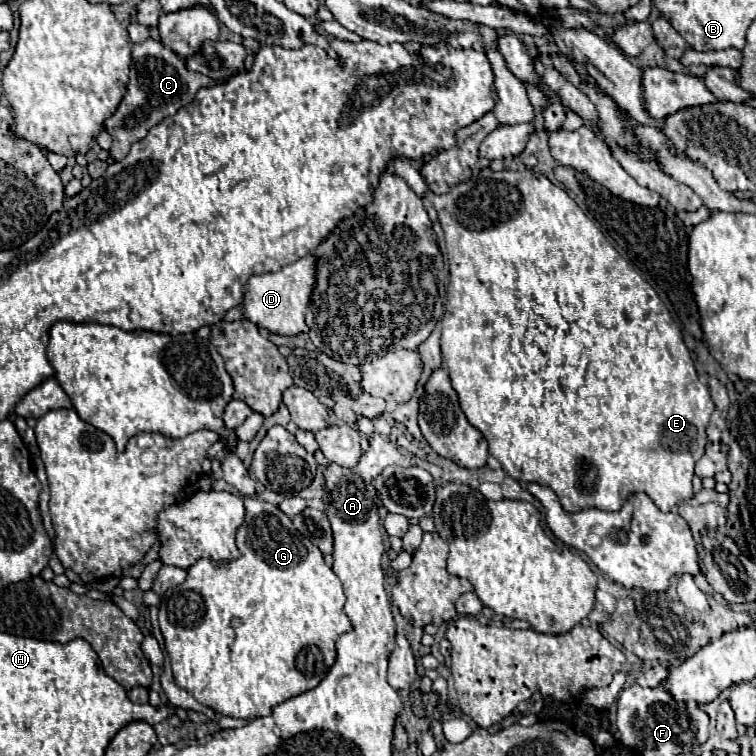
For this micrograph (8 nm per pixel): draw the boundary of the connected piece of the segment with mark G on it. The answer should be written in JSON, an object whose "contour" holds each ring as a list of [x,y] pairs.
{"contour":[[[245,498],[245,522],[243,526],[237,530],[235,542],[237,548],[241,552],[241,556],[237,560],[229,560],[229,562],[205,562],[205,558],[201,558],[199,562],[195,562],[189,570],[187,570],[187,578],[183,584],[171,588],[165,592],[161,606],[159,606],[159,626],[165,638],[165,648],[167,654],[171,658],[171,668],[173,668],[173,676],[175,676],[175,684],[183,690],[187,690],[197,702],[201,702],[203,706],[215,710],[217,714],[223,716],[231,716],[231,718],[245,718],[245,720],[253,720],[259,716],[269,716],[273,706],[299,696],[303,692],[309,692],[313,688],[319,686],[319,682],[327,676],[329,668],[333,666],[337,652],[335,652],[335,640],[351,630],[351,622],[347,618],[347,614],[343,612],[345,606],[345,594],[343,594],[343,586],[339,582],[339,578],[333,574],[333,570],[325,564],[321,550],[307,540],[291,522],[289,516],[285,516],[277,506],[259,500],[259,498]]]}

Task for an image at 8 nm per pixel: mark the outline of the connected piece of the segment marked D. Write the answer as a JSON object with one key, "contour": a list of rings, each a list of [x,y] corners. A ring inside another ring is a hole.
{"contour":[[[303,256],[297,262],[281,268],[279,272],[267,272],[261,276],[251,276],[245,284],[243,294],[243,318],[281,336],[297,336],[307,332],[305,312],[309,296],[315,284],[315,256]]]}

